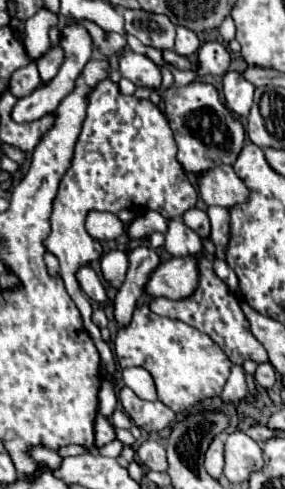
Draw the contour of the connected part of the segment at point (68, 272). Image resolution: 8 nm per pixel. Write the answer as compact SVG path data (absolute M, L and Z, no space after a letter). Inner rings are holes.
M109 77L101 79L89 95L87 95L87 117L83 121L79 139L75 143L75 153L71 167L63 175L57 191L57 199L53 199L51 211L51 233L45 237L45 249L53 253L61 263L61 279L65 281L67 293L75 301L83 327L93 339L101 359L107 363L107 371L111 373L111 381L101 385L98 398L98 412L111 416L117 407L115 393L115 365L113 353L109 345L101 339L99 327L91 321L91 303L87 295L79 289L75 279L75 271L83 263L91 263L103 255L103 247L85 231L85 219L89 211L109 211L119 213L123 209L141 209L141 211L157 211L165 215L165 219L177 219L187 209L195 207L199 193L195 185L187 179L187 173L175 159L177 145L173 139L173 131L157 105L149 99L137 99L135 95L123 95L119 85Z

